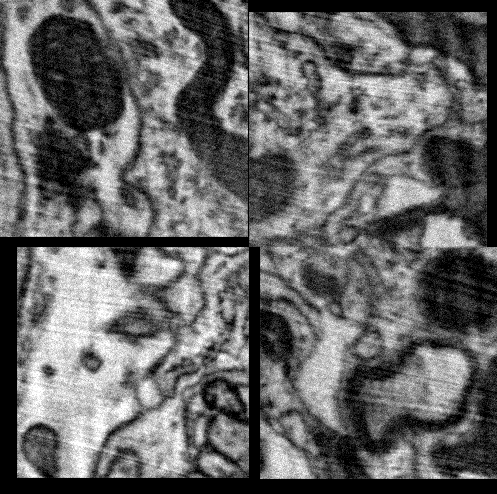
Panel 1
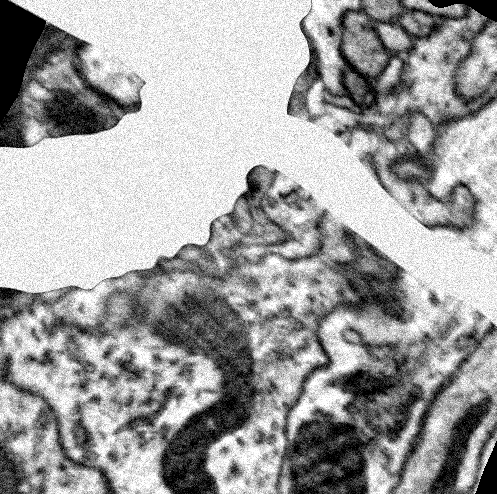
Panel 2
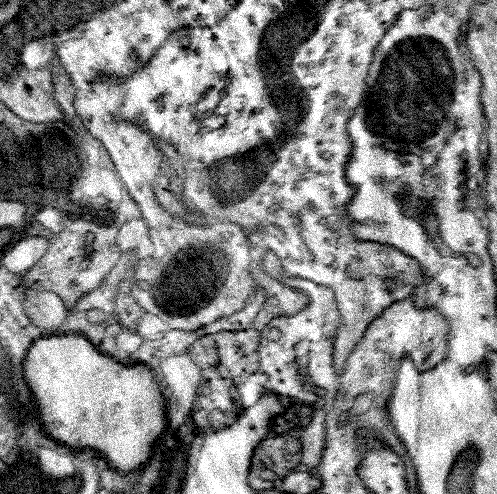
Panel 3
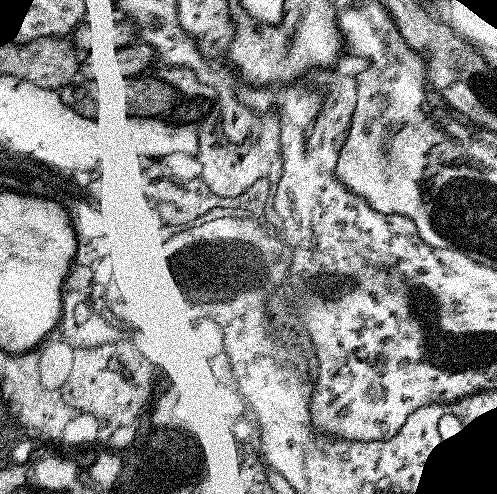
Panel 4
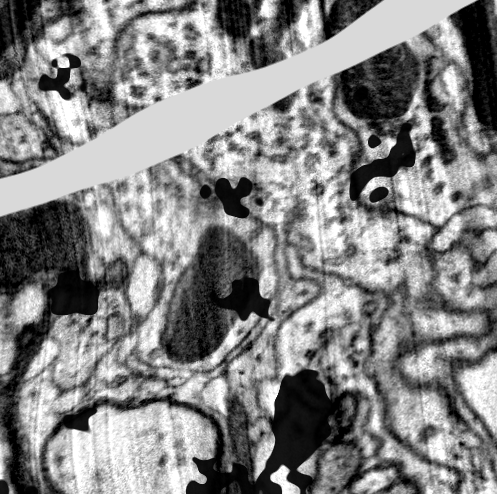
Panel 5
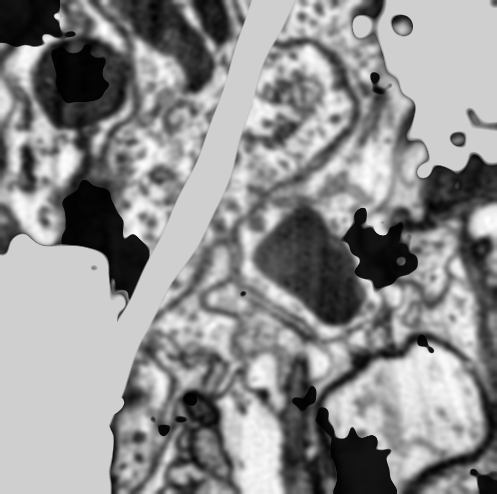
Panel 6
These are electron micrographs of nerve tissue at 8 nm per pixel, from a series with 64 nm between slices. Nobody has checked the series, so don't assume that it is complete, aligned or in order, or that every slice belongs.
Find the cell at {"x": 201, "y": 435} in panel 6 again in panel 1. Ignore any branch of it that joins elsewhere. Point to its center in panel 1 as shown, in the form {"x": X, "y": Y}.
{"x": 240, "y": 443}

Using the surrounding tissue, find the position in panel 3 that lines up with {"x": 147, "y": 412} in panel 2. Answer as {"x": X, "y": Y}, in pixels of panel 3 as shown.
{"x": 225, "y": 83}

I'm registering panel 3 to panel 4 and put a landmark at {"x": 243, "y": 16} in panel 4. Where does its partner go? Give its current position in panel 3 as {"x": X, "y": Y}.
{"x": 392, "y": 417}

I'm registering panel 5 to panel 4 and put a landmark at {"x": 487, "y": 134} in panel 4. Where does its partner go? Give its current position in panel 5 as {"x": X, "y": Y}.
{"x": 455, "y": 101}

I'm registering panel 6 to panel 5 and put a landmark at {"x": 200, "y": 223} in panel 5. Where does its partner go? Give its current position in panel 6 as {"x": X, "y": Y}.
{"x": 318, "y": 213}

